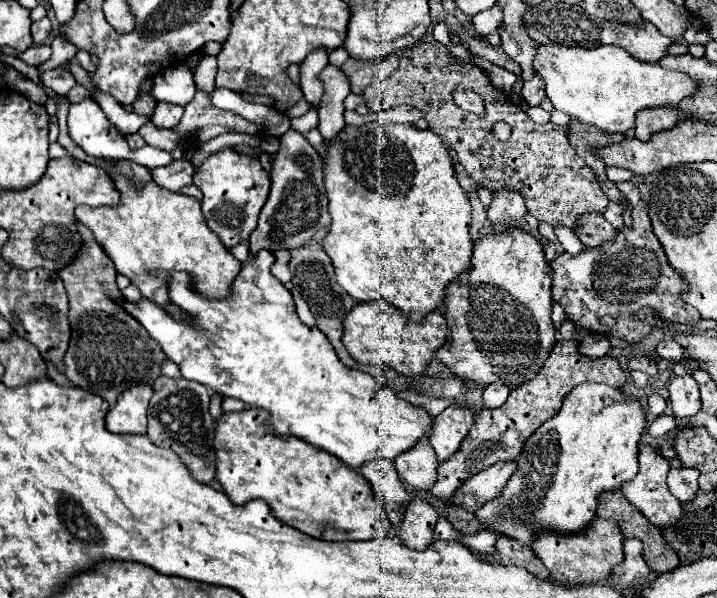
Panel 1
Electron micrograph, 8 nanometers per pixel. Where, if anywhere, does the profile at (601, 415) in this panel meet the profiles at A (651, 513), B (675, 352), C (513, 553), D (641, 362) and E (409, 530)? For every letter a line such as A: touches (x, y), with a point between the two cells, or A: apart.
A: touches (637, 471)
B: apart
C: touches (505, 538)
D: apart
E: touches (434, 527)

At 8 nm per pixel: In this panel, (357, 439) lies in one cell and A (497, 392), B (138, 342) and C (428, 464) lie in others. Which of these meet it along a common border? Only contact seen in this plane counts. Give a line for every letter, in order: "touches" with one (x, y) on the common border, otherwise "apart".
A: apart
B: touches (143, 327)
C: touches (411, 449)

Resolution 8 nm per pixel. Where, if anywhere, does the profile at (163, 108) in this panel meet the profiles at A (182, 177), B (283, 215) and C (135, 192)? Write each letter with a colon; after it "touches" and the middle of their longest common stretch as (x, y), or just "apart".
A: apart
B: apart
C: apart

